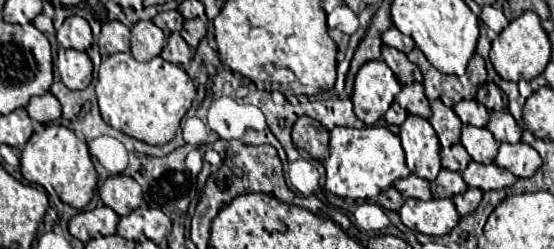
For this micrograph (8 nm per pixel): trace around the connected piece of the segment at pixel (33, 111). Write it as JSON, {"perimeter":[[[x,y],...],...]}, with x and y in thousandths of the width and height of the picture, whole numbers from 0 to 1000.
{"perimeter":[[[83,373],[83,382],[72,382],[72,390],[58,390],[54,414],[51,414],[51,430],[47,430],[47,446],[51,446],[51,462],[61,486],[94,494],[94,486],[108,478],[112,430],[108,430],[105,398],[94,373]]]}

